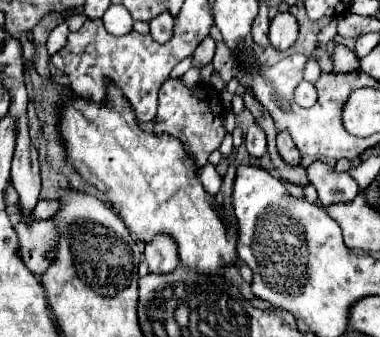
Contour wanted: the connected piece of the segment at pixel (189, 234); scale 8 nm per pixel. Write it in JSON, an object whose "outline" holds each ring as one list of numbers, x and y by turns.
{"outline":[[112,84,112,88,106,88,106,104,96,104,92,100,84,98,72,98,64,110,60,120,60,134,66,144,66,154,72,166,78,170,78,174,94,184,100,192,108,196,112,206,118,210,120,218,128,226,132,234,136,234,140,240,148,242,156,234,170,234,178,242,180,252,180,264,186,268,196,268,202,272,218,272,230,262,236,260,236,242,238,242,238,230,236,226,228,226,224,218,220,216,220,210,216,210,216,200,204,190,204,186,198,180,198,172,194,162,184,154,182,144,168,136,168,134,148,134,138,128,138,120,132,112,132,108,124,102,124,96,120,88]]}

